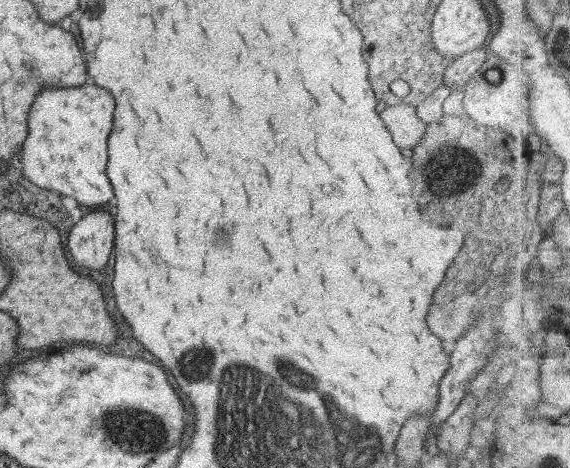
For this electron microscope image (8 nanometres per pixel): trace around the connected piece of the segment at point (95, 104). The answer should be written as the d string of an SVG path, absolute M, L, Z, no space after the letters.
M96 85L88 87L69 87L62 89L44 89L32 103L28 113L28 137L24 141L24 175L38 188L52 187L59 195L74 197L78 204L84 206L106 205L115 196L113 185L106 177L106 161L108 161L108 135L112 131L114 97Z

